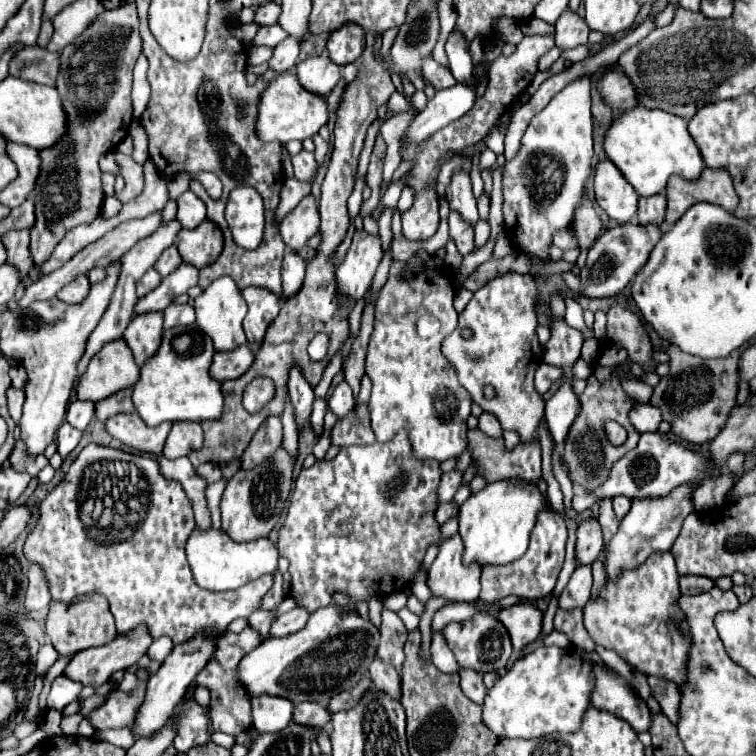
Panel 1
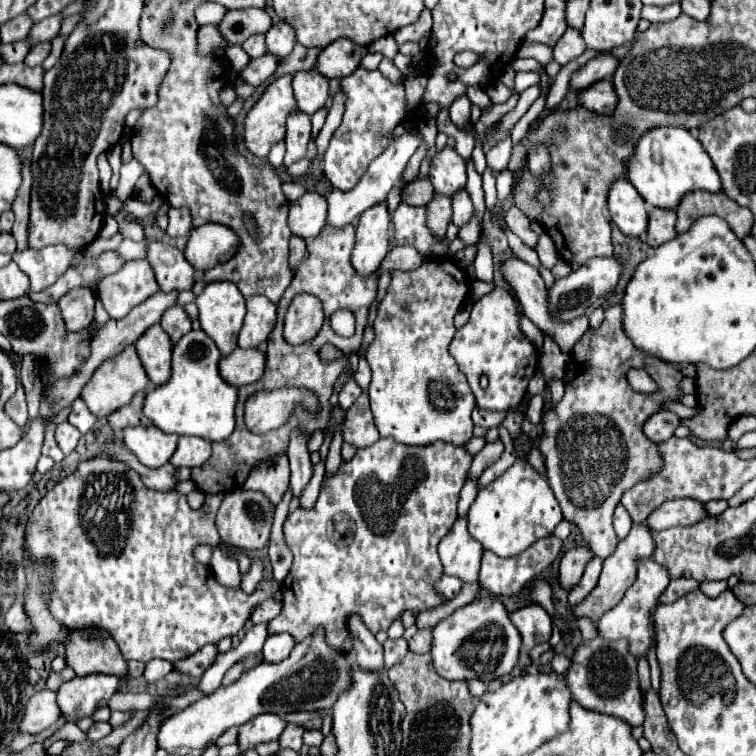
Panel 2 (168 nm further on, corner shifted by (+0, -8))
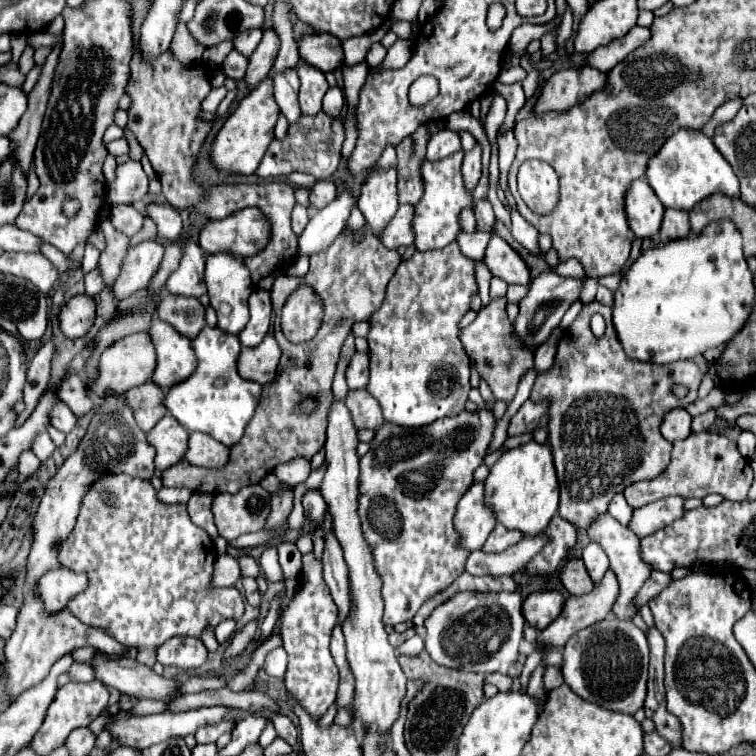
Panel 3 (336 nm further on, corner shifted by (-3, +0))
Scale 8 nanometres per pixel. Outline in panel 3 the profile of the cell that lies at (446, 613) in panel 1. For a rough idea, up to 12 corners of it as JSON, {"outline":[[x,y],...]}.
{"outline":[[420,636],[406,640],[396,648],[400,654],[420,654],[424,640]]}

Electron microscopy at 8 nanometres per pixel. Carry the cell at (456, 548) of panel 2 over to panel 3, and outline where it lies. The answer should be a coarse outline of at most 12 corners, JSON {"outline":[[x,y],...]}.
{"outline":[[484,484],[462,496],[454,524],[468,552],[482,548],[496,526]]}

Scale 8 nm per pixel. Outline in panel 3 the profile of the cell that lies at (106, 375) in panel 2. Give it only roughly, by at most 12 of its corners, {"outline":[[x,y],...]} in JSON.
{"outline":[[148,332],[130,334],[100,356],[90,388],[128,392],[156,368]]}

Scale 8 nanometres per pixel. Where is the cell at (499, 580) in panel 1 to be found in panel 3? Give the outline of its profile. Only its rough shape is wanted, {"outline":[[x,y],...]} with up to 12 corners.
{"outline":[[502,528],[490,532],[484,552],[504,552],[522,540],[520,532]]}

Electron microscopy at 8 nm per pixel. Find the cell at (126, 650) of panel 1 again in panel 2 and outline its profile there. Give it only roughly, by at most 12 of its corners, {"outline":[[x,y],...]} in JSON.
{"outline":[[75,676],[57,692],[71,722],[107,706],[119,676]]}

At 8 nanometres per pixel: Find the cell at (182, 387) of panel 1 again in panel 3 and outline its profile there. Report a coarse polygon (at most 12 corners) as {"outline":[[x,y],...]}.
{"outline":[[206,326],[198,368],[164,404],[232,448],[262,396],[236,370],[238,336]]}

